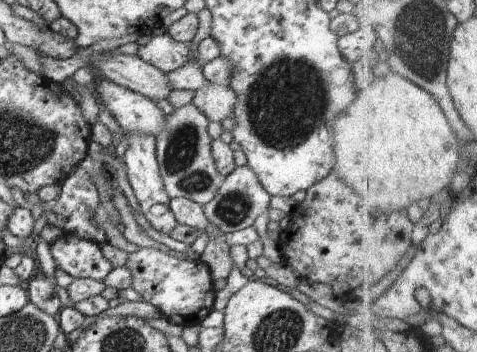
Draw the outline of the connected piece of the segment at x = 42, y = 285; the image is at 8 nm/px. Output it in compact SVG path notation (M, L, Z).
M39 270L36 278L24 284L28 292L30 302L42 312L50 316L57 316L62 310L60 300L56 295L54 284L46 274Z

